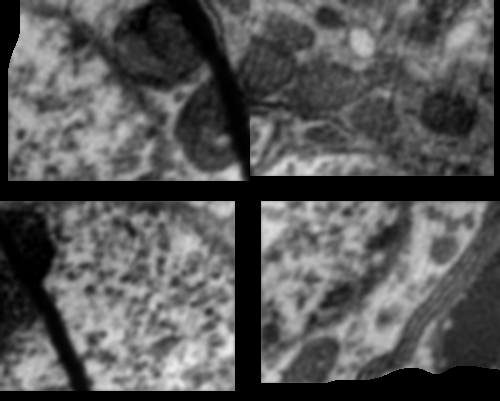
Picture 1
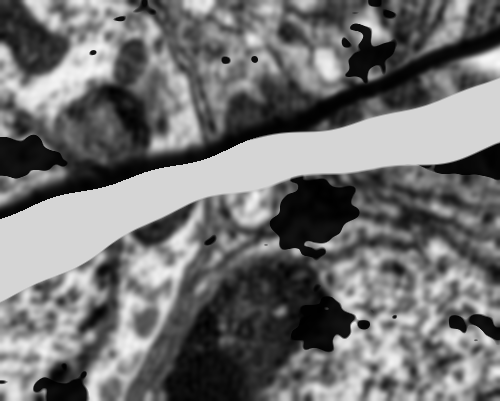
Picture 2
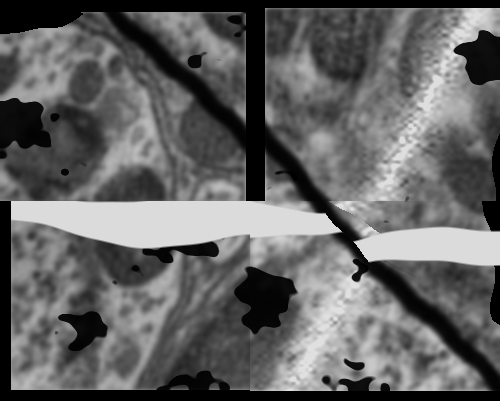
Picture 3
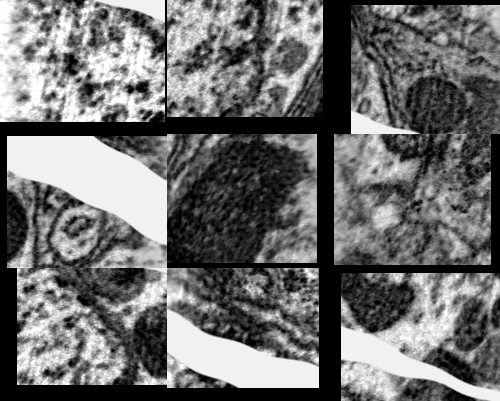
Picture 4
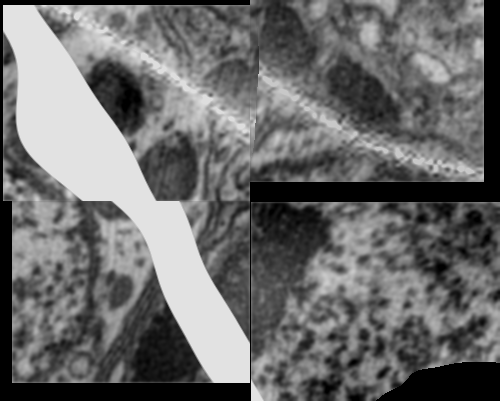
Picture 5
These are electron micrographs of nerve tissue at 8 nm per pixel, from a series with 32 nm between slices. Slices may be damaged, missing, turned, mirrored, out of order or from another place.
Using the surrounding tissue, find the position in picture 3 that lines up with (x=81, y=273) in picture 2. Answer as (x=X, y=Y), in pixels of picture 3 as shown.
(x=51, y=300)

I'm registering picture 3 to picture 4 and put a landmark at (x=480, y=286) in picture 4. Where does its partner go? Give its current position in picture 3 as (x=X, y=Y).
(x=92, y=52)

